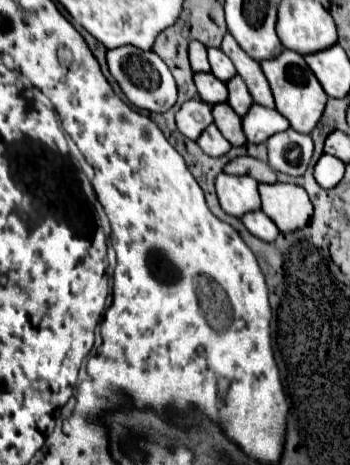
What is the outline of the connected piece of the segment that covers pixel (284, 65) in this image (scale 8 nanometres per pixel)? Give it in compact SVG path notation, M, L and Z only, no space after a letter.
M283 50L279 56L265 60L261 64L261 70L271 86L277 112L281 112L297 132L309 134L317 126L317 120L321 118L321 114L325 110L327 96L325 96L321 84L317 84L317 78L313 76L313 72L309 72L309 66L305 64L303 56L293 50Z

